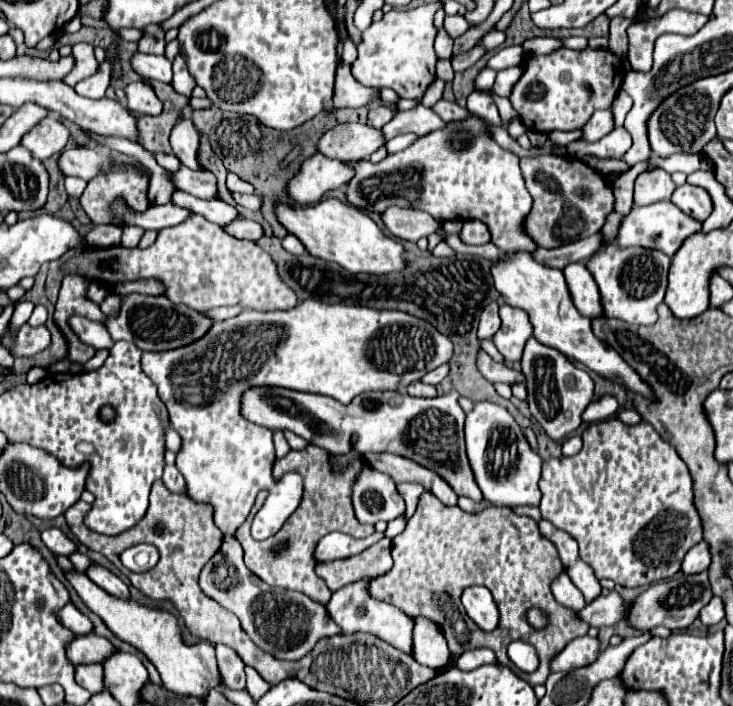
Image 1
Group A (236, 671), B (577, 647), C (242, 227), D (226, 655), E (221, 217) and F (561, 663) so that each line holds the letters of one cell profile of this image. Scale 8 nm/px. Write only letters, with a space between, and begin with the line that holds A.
A D
B F
C
E

